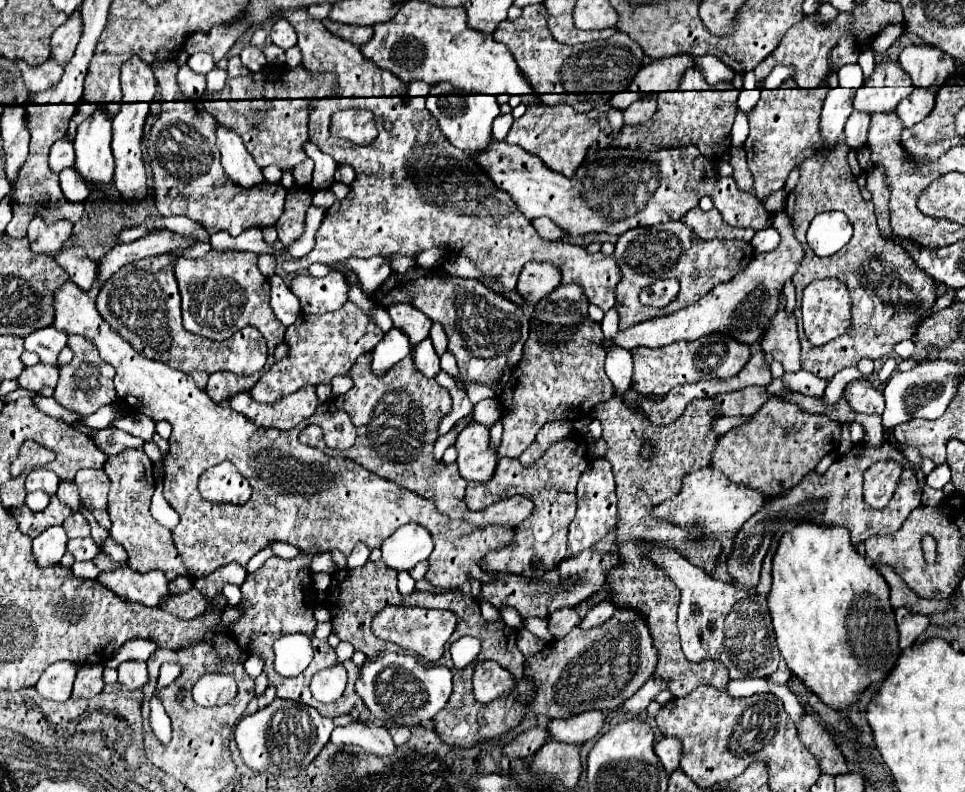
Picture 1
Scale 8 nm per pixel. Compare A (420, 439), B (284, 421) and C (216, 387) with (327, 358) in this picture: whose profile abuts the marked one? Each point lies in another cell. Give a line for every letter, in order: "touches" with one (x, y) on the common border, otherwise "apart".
A: touches (356, 359)
B: touches (281, 398)
C: touches (256, 381)

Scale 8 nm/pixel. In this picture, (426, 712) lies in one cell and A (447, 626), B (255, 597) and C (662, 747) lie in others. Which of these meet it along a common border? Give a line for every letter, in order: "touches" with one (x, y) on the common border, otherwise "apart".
A: touches (420, 659)
B: touches (354, 684)
C: apart

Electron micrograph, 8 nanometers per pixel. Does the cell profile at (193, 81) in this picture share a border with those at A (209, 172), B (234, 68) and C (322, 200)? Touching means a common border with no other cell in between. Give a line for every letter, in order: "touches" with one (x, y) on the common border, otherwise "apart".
A: touches (192, 99)
B: apart
C: apart

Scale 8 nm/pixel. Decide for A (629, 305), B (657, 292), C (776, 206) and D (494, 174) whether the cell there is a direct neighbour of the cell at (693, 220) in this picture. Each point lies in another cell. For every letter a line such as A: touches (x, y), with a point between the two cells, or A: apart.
A: touches (710, 239)
B: apart
C: apart
D: touches (731, 224)

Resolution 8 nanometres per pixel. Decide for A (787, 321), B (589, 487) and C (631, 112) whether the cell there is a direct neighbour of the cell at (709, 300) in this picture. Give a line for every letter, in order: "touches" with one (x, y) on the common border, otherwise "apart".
A: touches (771, 321)
B: apart
C: apart

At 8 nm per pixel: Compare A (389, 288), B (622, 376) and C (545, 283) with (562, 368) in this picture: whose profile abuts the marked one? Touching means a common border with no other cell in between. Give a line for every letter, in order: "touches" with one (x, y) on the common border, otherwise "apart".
A: touches (519, 360)
B: touches (606, 372)
C: touches (547, 294)

